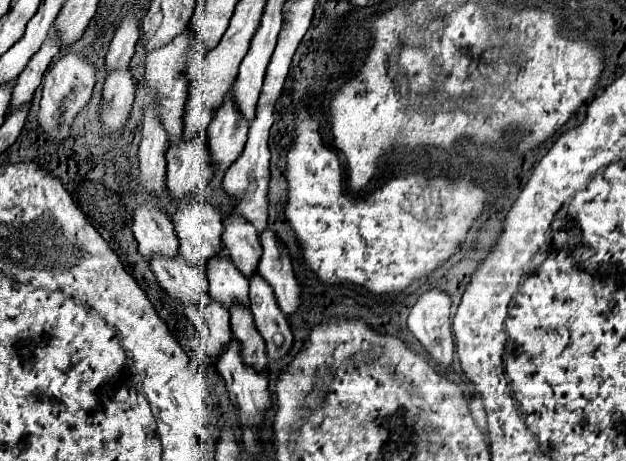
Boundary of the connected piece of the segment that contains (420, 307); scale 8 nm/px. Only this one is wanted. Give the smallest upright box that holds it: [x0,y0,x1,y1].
[409,289,455,369]

